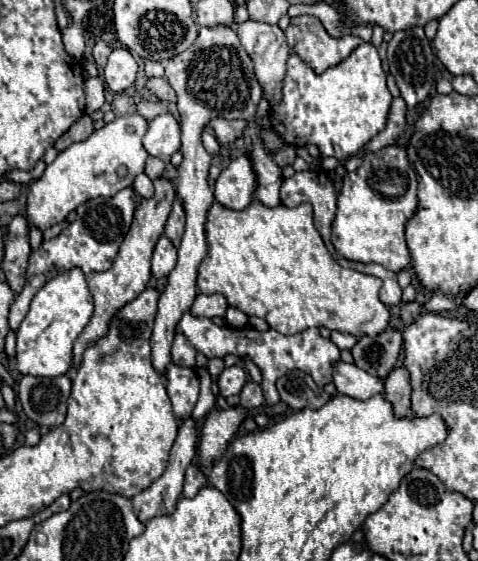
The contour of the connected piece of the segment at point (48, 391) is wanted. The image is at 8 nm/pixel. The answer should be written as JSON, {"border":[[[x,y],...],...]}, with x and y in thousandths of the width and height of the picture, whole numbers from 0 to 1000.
{"border":[[[52,668],[40,683],[40,711],[52,740],[94,761],[123,761],[136,750],[149,676],[123,672],[65,672]]]}

